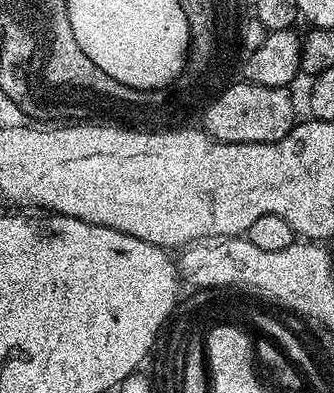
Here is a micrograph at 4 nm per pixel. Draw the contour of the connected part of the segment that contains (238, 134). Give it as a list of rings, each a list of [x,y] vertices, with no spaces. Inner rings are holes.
[[[238,80],[238,88],[233,89],[230,85],[223,91],[225,98],[218,102],[214,109],[210,110],[209,121],[204,129],[210,137],[217,142],[275,142],[284,136],[296,124],[294,118],[294,102],[290,99],[289,89],[281,86],[258,86],[254,82]]]

